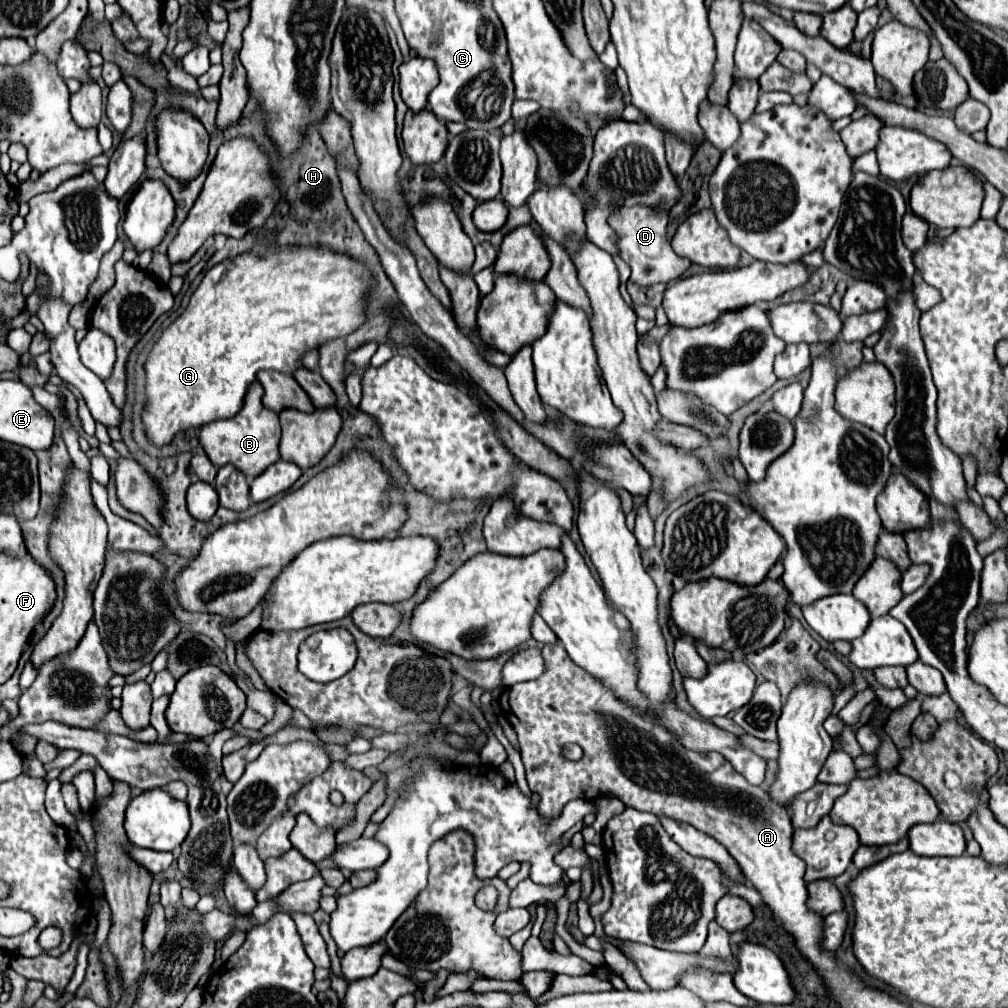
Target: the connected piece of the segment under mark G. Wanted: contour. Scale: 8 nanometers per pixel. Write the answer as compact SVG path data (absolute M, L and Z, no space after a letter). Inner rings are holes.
M255 245L249 253L209 269L187 309L163 331L143 365L147 403L141 411L141 421L149 443L165 447L177 433L189 427L235 417L243 405L247 387L261 369L293 373L301 365L305 351L353 333L365 321L365 293L373 283L363 263L319 247L277 249Z

